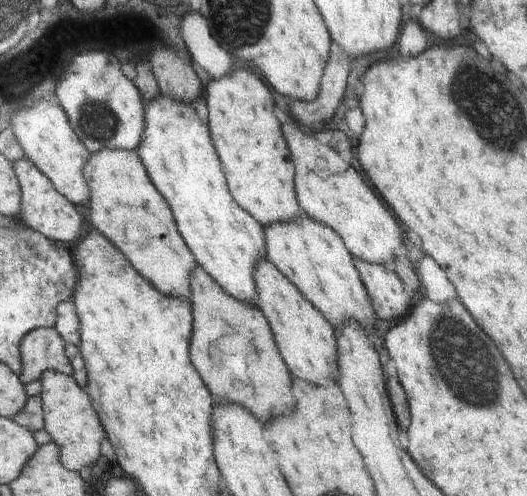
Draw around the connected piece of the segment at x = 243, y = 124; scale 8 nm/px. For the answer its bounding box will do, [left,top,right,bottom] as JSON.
[206,68,302,226]

